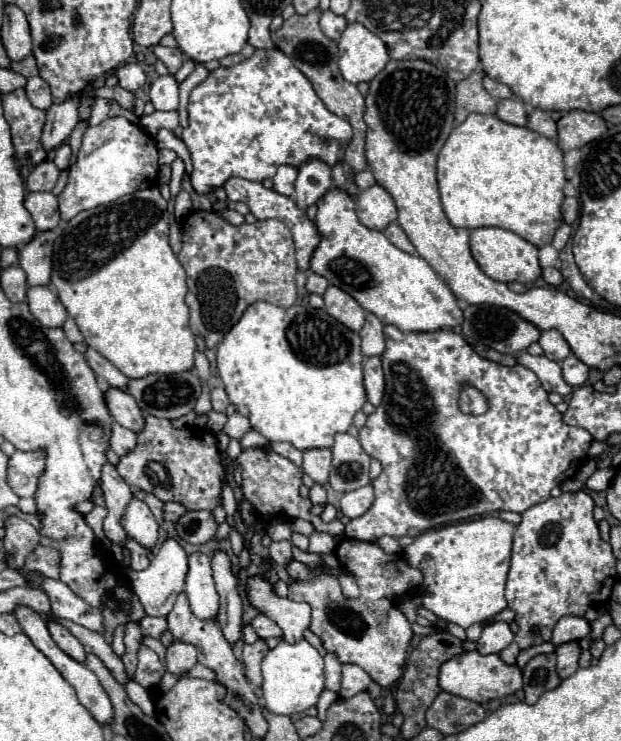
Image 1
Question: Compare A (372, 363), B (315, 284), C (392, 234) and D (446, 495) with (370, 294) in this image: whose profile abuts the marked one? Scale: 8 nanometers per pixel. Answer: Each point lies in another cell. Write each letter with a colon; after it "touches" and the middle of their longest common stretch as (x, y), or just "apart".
A: apart
B: touches (320, 275)
C: touches (395, 245)
D: touches (416, 331)

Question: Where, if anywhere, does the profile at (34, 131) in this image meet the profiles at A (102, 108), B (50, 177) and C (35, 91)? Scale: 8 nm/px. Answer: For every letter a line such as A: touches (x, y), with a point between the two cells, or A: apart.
A: apart
B: touches (41, 161)
C: touches (31, 102)

